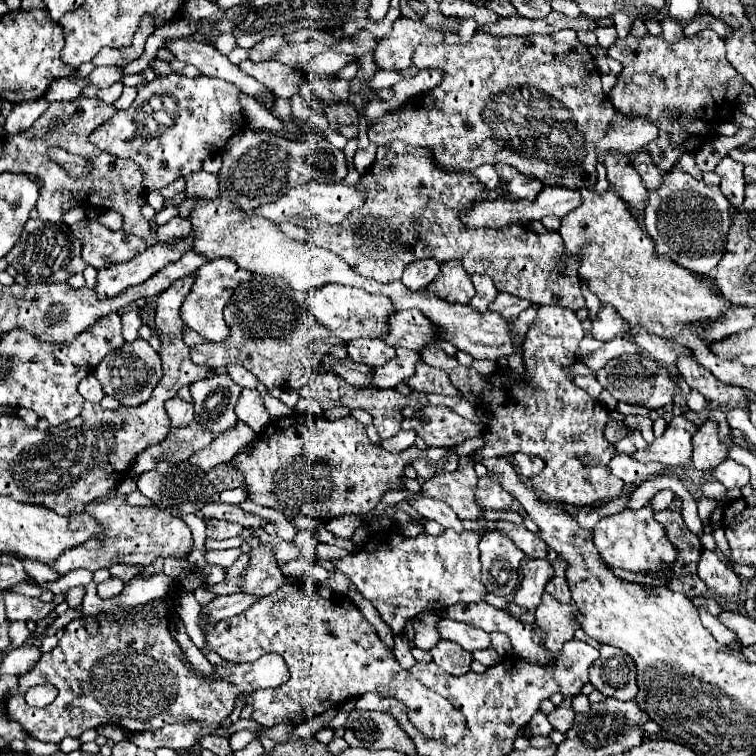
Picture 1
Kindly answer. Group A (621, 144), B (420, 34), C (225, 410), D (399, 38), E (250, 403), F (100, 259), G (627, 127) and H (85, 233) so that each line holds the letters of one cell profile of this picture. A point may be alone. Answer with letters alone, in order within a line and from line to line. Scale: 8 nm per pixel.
A G
B D
C
E
F H

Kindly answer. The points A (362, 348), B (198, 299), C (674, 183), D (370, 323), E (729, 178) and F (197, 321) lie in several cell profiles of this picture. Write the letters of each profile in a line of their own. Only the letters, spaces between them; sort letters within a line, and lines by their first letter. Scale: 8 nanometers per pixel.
A
B F
C
D
E

